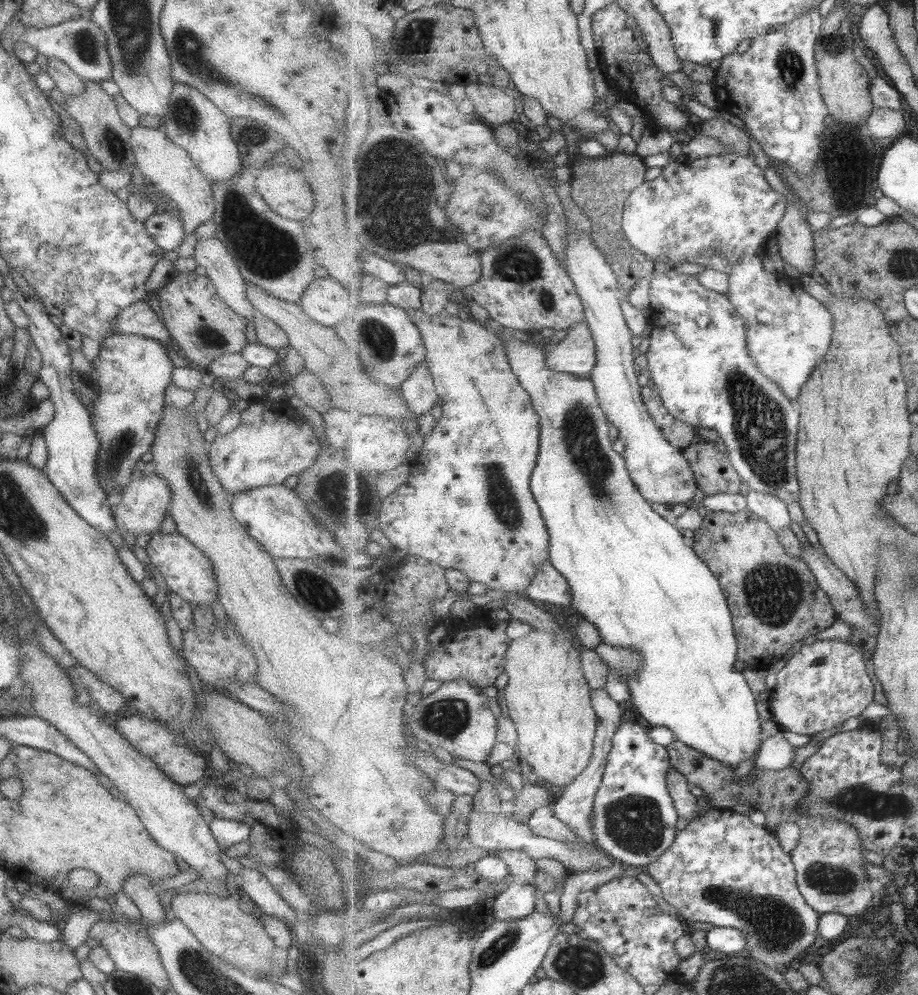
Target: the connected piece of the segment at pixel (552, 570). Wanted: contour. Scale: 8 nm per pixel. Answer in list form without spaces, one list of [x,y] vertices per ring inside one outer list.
[[[551,561],[538,571],[527,597],[546,604],[574,607],[574,590],[568,578]]]

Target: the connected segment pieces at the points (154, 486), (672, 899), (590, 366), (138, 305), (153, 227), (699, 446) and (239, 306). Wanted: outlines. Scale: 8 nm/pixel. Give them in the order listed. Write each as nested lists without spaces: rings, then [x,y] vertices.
[[[145,473],[145,477],[130,481],[130,485],[124,489],[119,499],[113,500],[111,509],[116,519],[117,532],[120,534],[128,532],[136,538],[142,532],[154,534],[160,531],[160,524],[170,510],[170,504],[172,504],[172,491],[166,479],[158,473]]]
[[[716,808],[704,812],[703,816],[692,820],[686,830],[679,832],[672,848],[647,870],[662,888],[665,900],[679,910],[687,923],[711,922],[716,927],[744,931],[748,937],[746,949],[756,962],[785,970],[789,962],[812,948],[820,933],[821,914],[803,895],[793,853],[784,850],[776,833],[756,824],[747,813]]]
[[[587,319],[576,324],[562,342],[548,351],[548,366],[556,372],[570,372],[590,379],[596,365],[598,346]]]
[[[136,301],[120,312],[114,319],[113,335],[136,334],[173,344],[173,338],[165,328],[160,316],[144,301]]]
[[[161,211],[149,216],[145,222],[146,231],[165,253],[173,251],[186,238],[180,216]]]
[[[697,441],[684,454],[691,460],[698,486],[707,496],[742,492],[743,477],[729,454],[718,450],[715,443]]]
[[[215,236],[198,239],[193,257],[206,269],[207,278],[214,284],[218,297],[239,316],[253,322],[256,310],[248,300],[247,284],[226,245]]]

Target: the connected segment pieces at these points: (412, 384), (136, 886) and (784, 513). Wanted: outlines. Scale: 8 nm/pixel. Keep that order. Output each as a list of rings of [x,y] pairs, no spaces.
[[[428,360],[420,363],[418,369],[414,369],[412,376],[404,383],[402,392],[416,415],[416,420],[422,414],[431,413],[440,396]]]
[[[143,875],[130,876],[123,885],[123,892],[140,909],[146,923],[162,925],[166,923],[166,911],[158,897],[157,888]]]
[[[751,490],[747,496],[748,508],[768,520],[774,530],[792,528],[792,515],[789,504],[774,494],[764,494]]]

